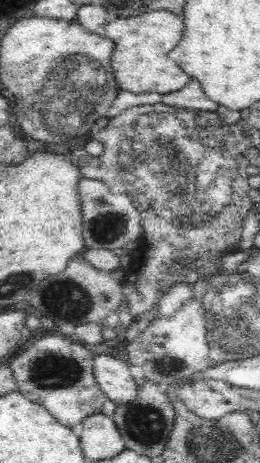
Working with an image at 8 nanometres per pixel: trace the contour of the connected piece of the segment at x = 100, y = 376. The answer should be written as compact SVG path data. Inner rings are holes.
M99 354L93 361L93 372L100 389L116 405L129 402L139 388L130 372L130 364L111 354Z

